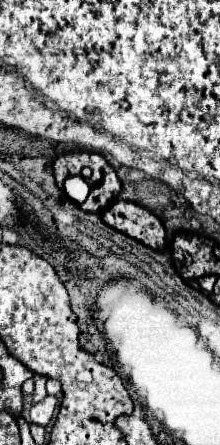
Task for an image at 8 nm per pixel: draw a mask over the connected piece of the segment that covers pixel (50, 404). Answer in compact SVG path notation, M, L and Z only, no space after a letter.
M46 396L42 402L34 404L30 410L30 422L38 424L38 426L48 426L52 416L56 410L56 398L54 396Z

